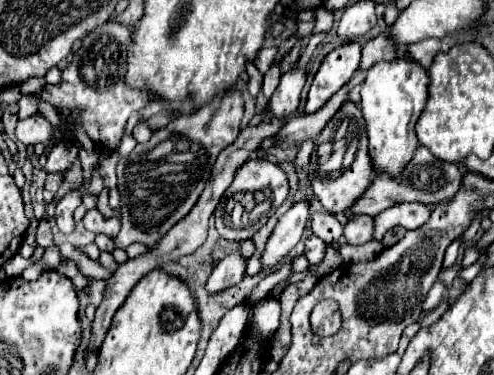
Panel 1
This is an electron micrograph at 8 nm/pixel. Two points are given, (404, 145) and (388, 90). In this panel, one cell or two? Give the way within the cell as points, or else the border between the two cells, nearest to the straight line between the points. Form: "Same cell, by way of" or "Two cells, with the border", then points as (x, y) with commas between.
Same cell, by way of (395, 143), (385, 118)

